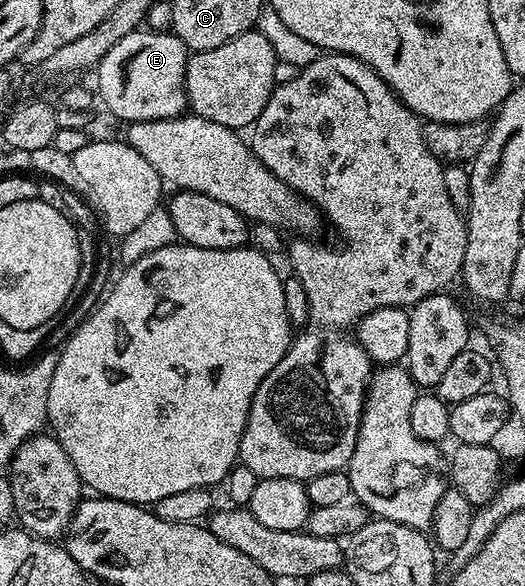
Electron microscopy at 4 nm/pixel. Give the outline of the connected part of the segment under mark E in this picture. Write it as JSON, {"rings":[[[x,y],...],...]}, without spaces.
{"rings":[[[138,30],[125,35],[97,65],[97,96],[103,104],[127,124],[177,118],[188,111],[185,70],[189,49],[174,31]]]}

